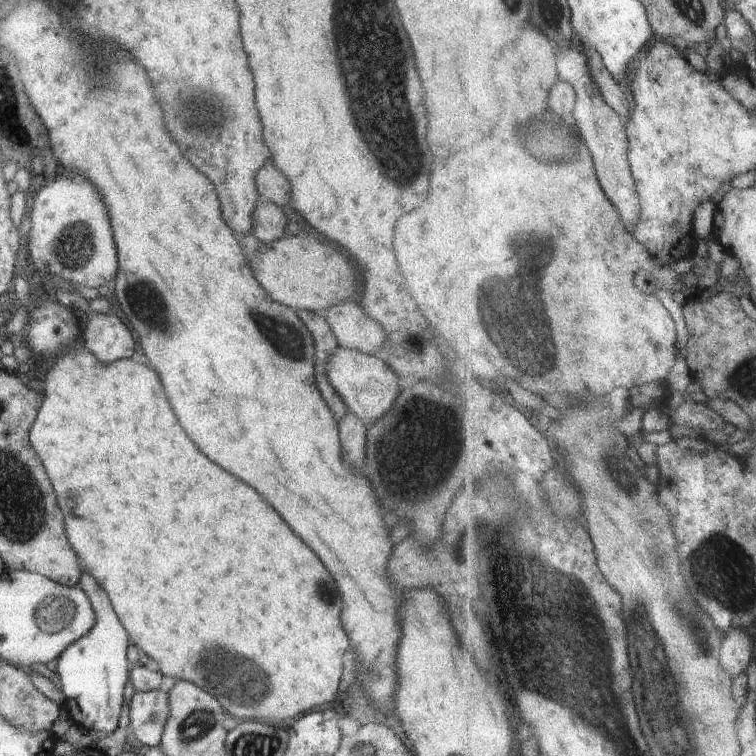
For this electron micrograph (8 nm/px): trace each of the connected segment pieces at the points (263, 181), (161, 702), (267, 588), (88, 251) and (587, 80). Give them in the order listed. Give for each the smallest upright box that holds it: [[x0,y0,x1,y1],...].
[[258,164,290,208],[130,690,169,749],[29,341,350,725],[26,176,118,289],[558,48,642,232]]

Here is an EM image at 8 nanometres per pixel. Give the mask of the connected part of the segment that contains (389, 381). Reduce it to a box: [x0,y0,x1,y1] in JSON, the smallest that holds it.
[327,346,402,424]

